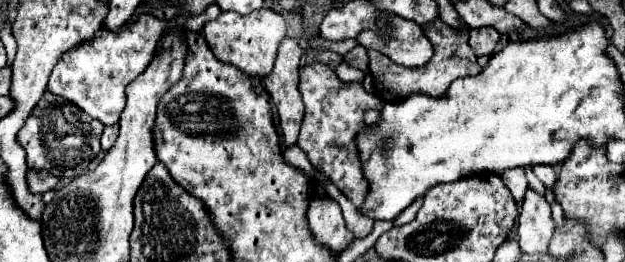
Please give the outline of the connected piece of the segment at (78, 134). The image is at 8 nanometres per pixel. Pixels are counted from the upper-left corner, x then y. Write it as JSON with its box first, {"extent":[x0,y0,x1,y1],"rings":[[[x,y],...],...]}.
{"extent":[18,93,104,179],"rings":[[[46,93],[42,101],[44,109],[34,111],[18,131],[18,143],[26,151],[28,167],[36,171],[48,171],[58,179],[76,179],[84,175],[90,163],[100,155],[100,135],[104,125],[78,109],[74,103],[68,103],[60,97]]]}

